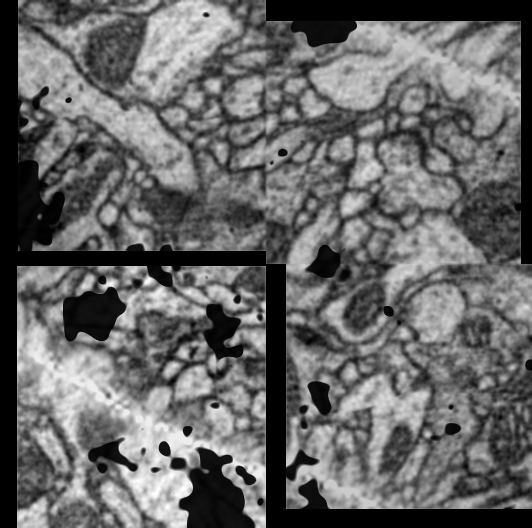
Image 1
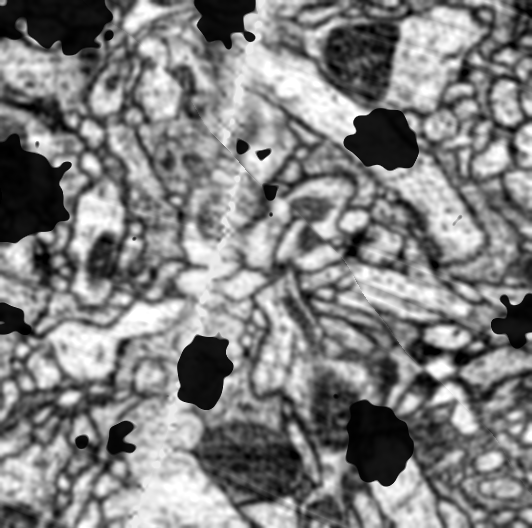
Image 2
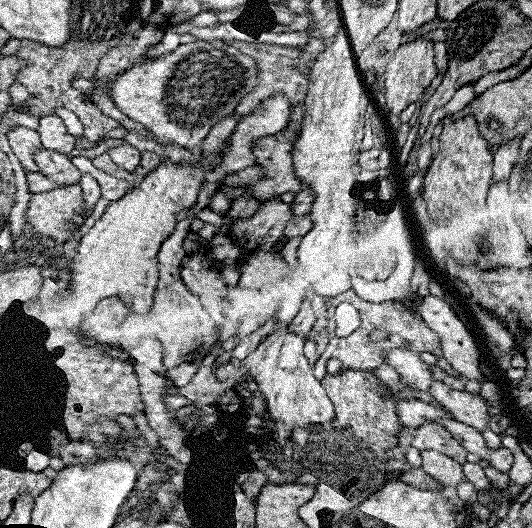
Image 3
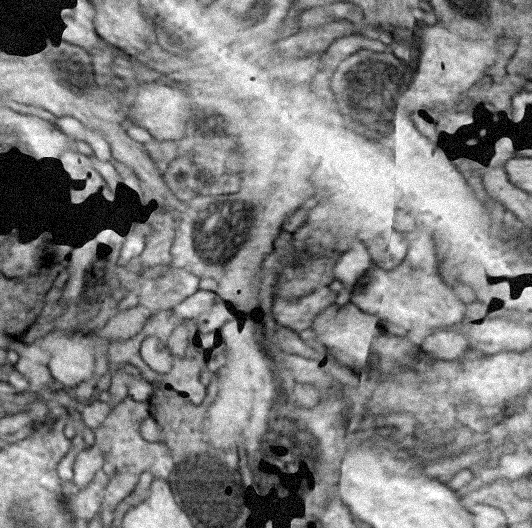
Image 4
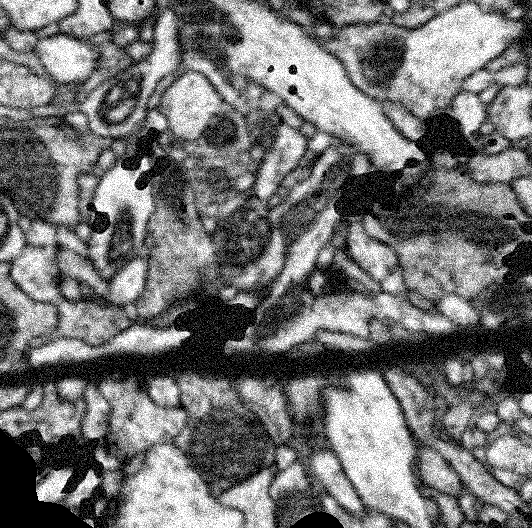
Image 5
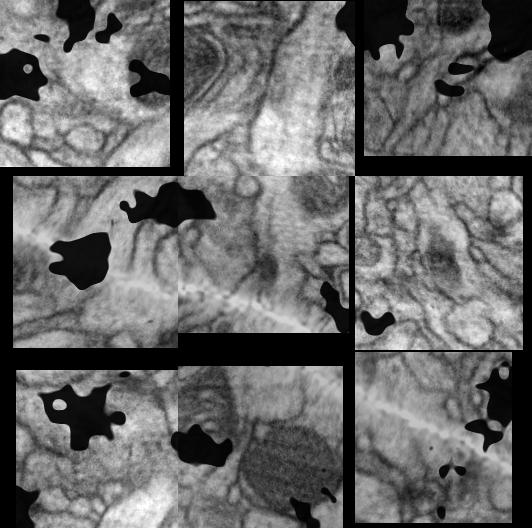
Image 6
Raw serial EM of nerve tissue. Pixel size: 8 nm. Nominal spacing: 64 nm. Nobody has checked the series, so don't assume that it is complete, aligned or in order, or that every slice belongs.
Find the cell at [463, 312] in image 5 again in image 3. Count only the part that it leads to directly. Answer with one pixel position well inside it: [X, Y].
[16, 286]

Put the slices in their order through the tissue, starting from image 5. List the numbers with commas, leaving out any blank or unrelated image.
5, 1, 2, 4, 6, 3

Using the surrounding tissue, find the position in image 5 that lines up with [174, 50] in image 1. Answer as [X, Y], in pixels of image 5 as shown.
[443, 66]

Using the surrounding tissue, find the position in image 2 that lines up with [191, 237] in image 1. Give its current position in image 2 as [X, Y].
[450, 242]

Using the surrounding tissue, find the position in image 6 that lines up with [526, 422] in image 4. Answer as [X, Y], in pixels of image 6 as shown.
[35, 454]

